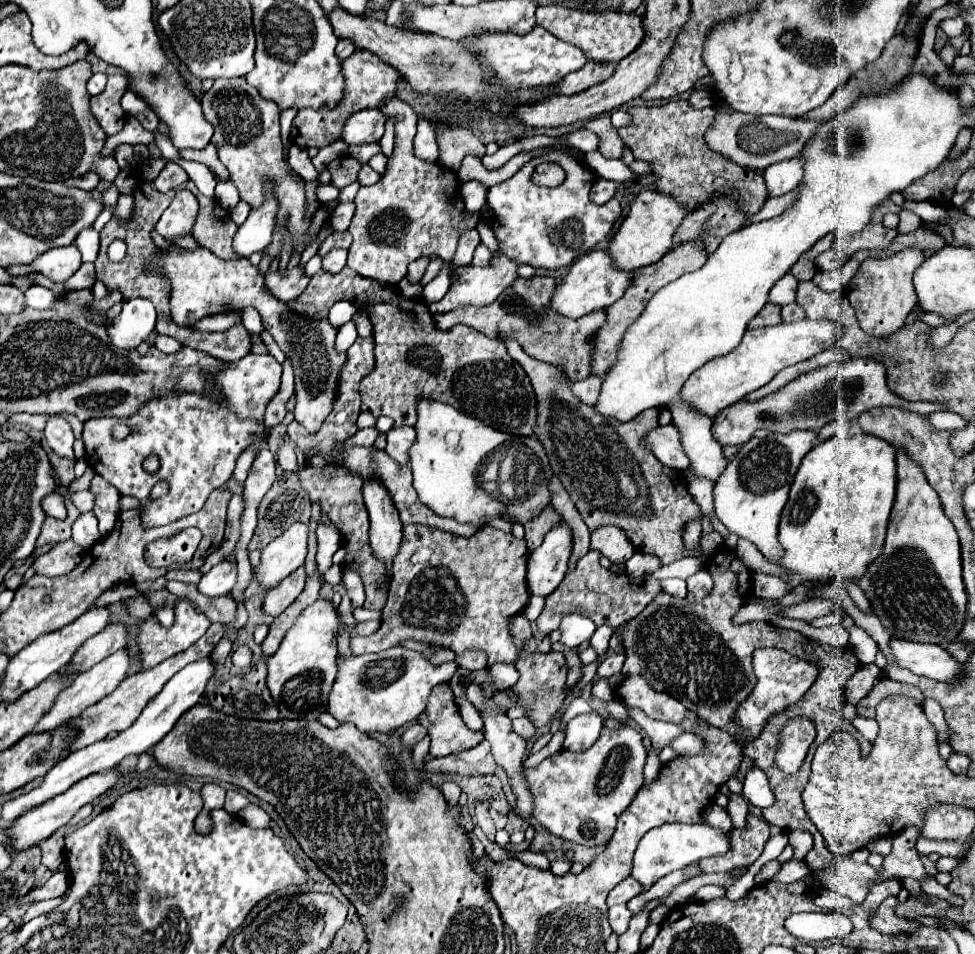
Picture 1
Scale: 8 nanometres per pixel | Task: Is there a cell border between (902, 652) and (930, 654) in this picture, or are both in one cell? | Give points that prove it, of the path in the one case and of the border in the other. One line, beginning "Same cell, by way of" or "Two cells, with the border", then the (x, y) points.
Same cell, by way of (916, 656)

